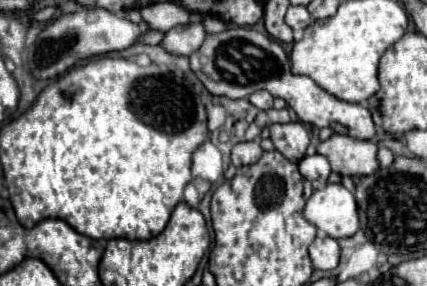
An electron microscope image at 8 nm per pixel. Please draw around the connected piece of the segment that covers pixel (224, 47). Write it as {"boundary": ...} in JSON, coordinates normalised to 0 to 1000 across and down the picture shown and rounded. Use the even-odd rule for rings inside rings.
{"boundary":[[[532,98],[513,119],[489,119],[471,168],[443,196],[447,245],[475,287],[499,336],[578,343],[602,315],[630,315],[639,336],[663,343],[700,406],[710,434],[742,448],[780,448],[789,469],[822,476],[831,490],[869,490],[878,476],[878,427],[869,392],[845,364],[817,364],[789,350],[756,308],[747,308],[724,266],[691,266],[677,231],[677,203],[649,140],[611,119],[593,98]],[[578,161],[616,175],[621,203],[607,210],[578,182]]]}

